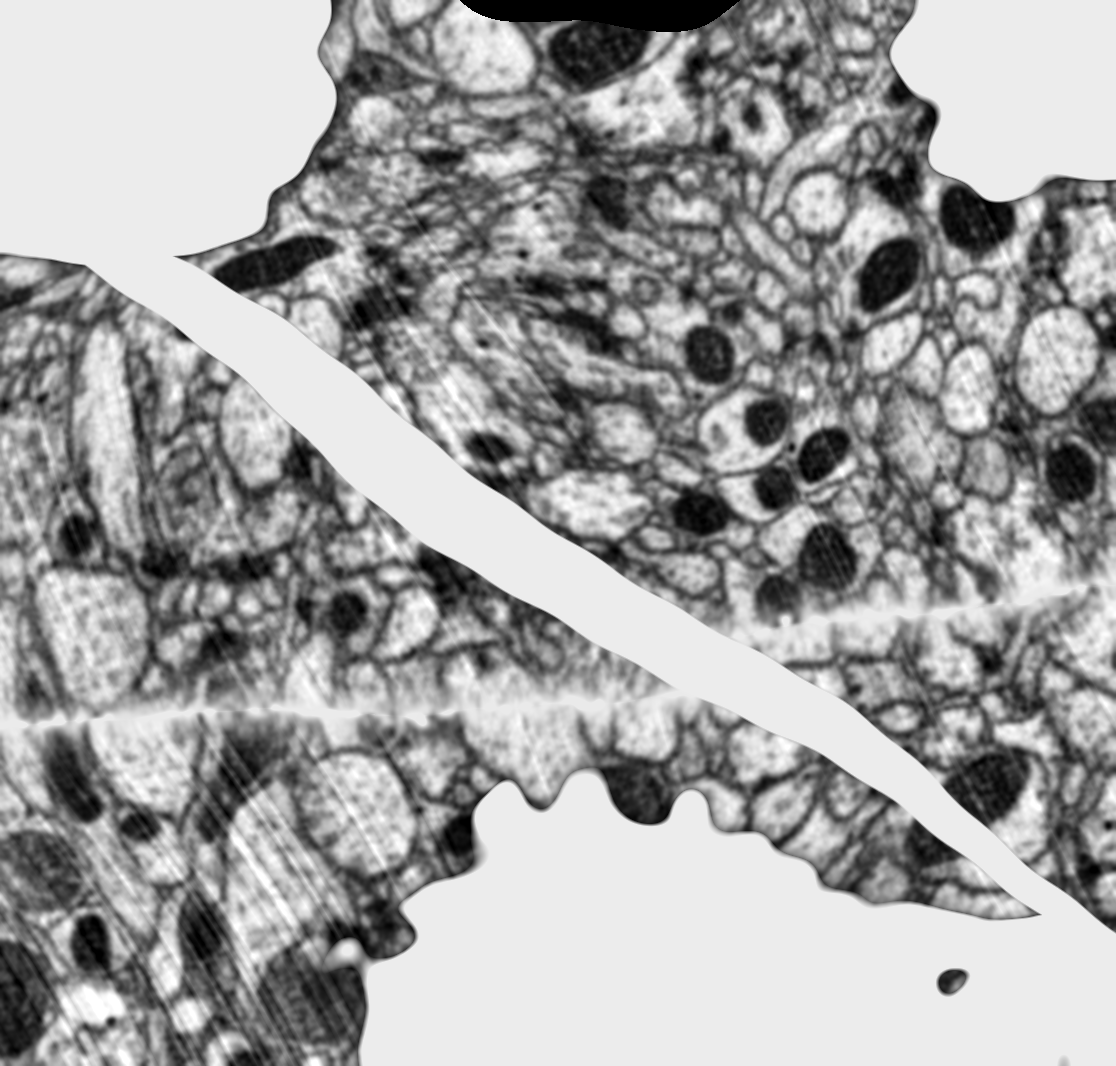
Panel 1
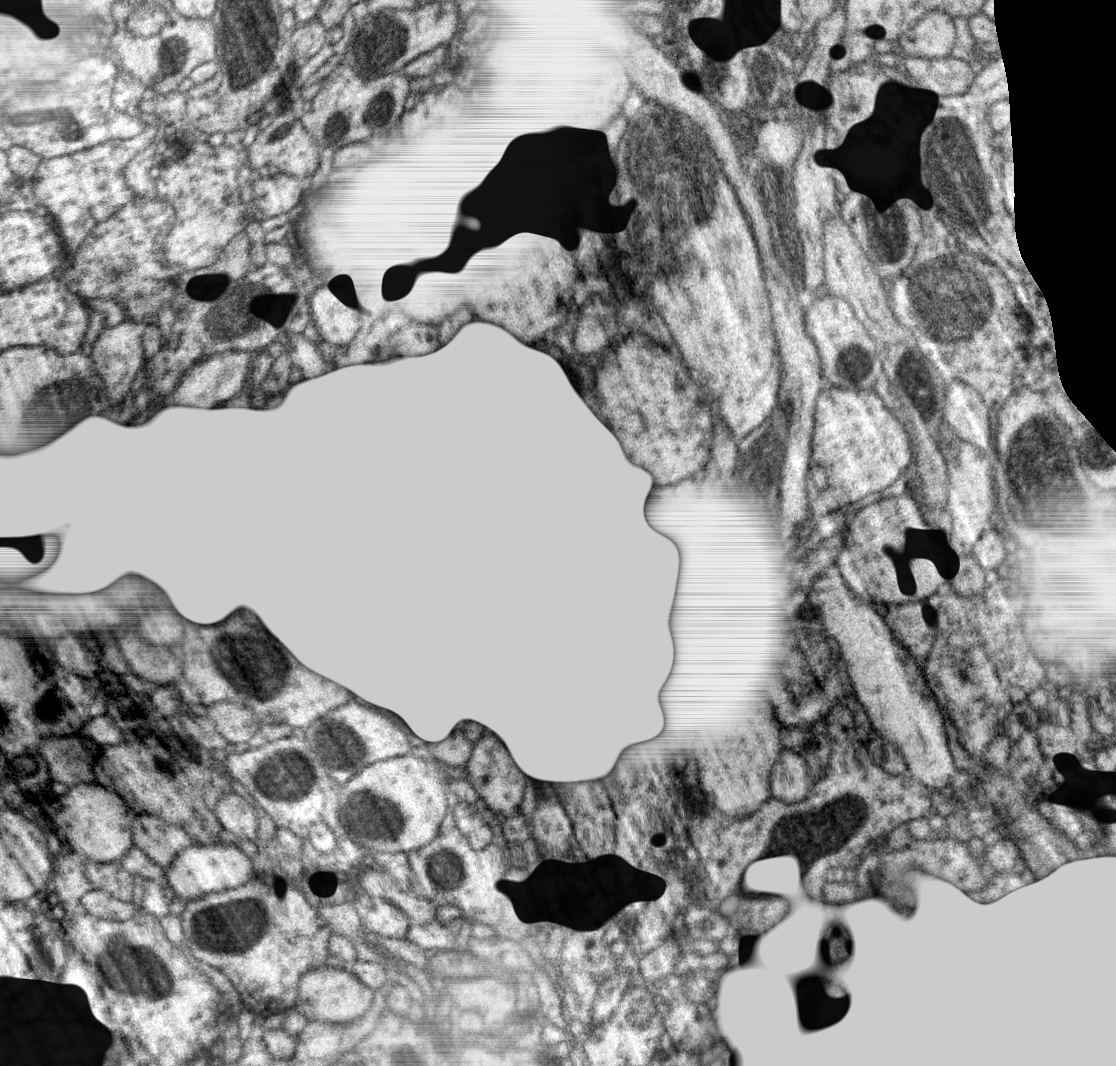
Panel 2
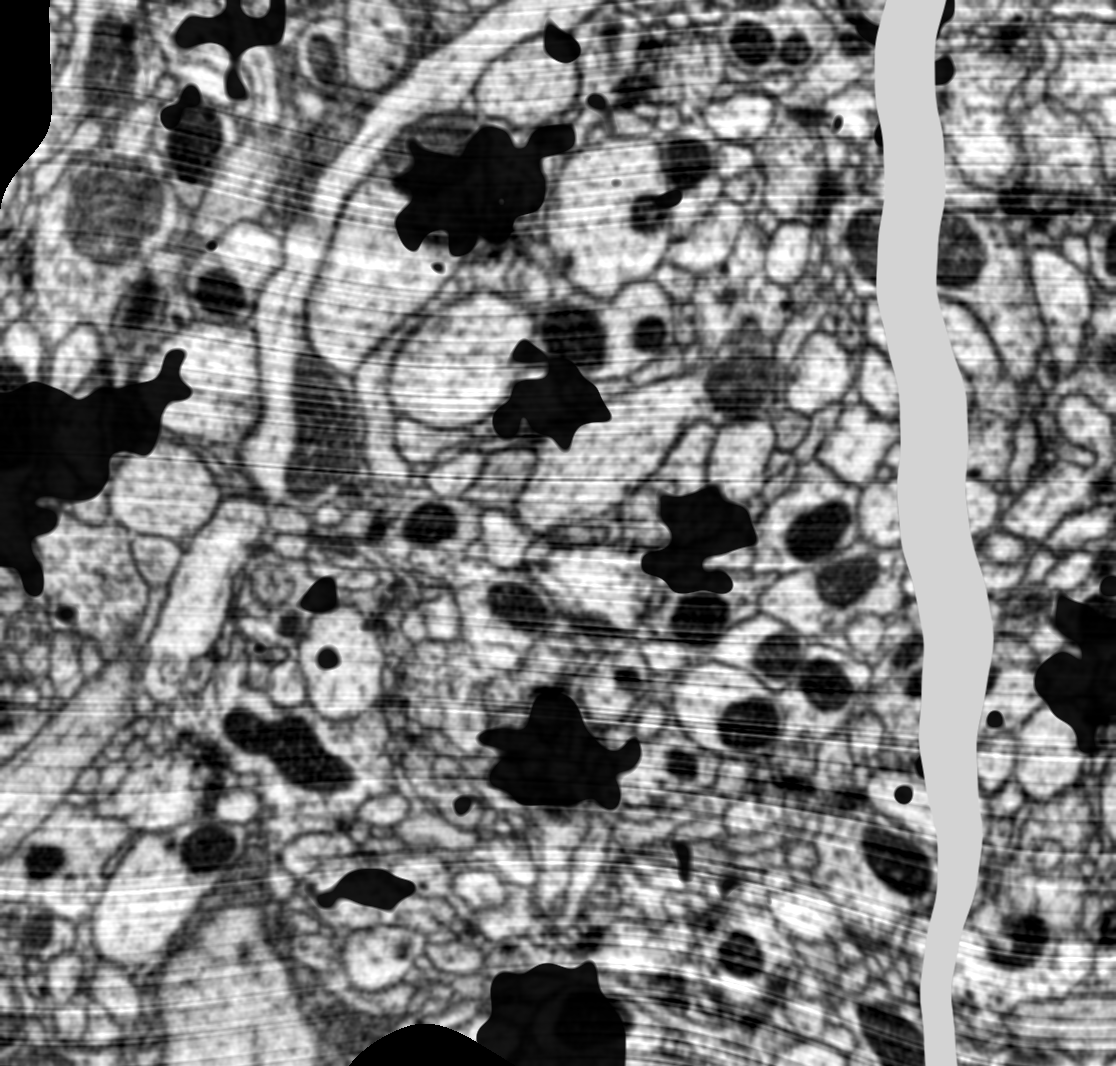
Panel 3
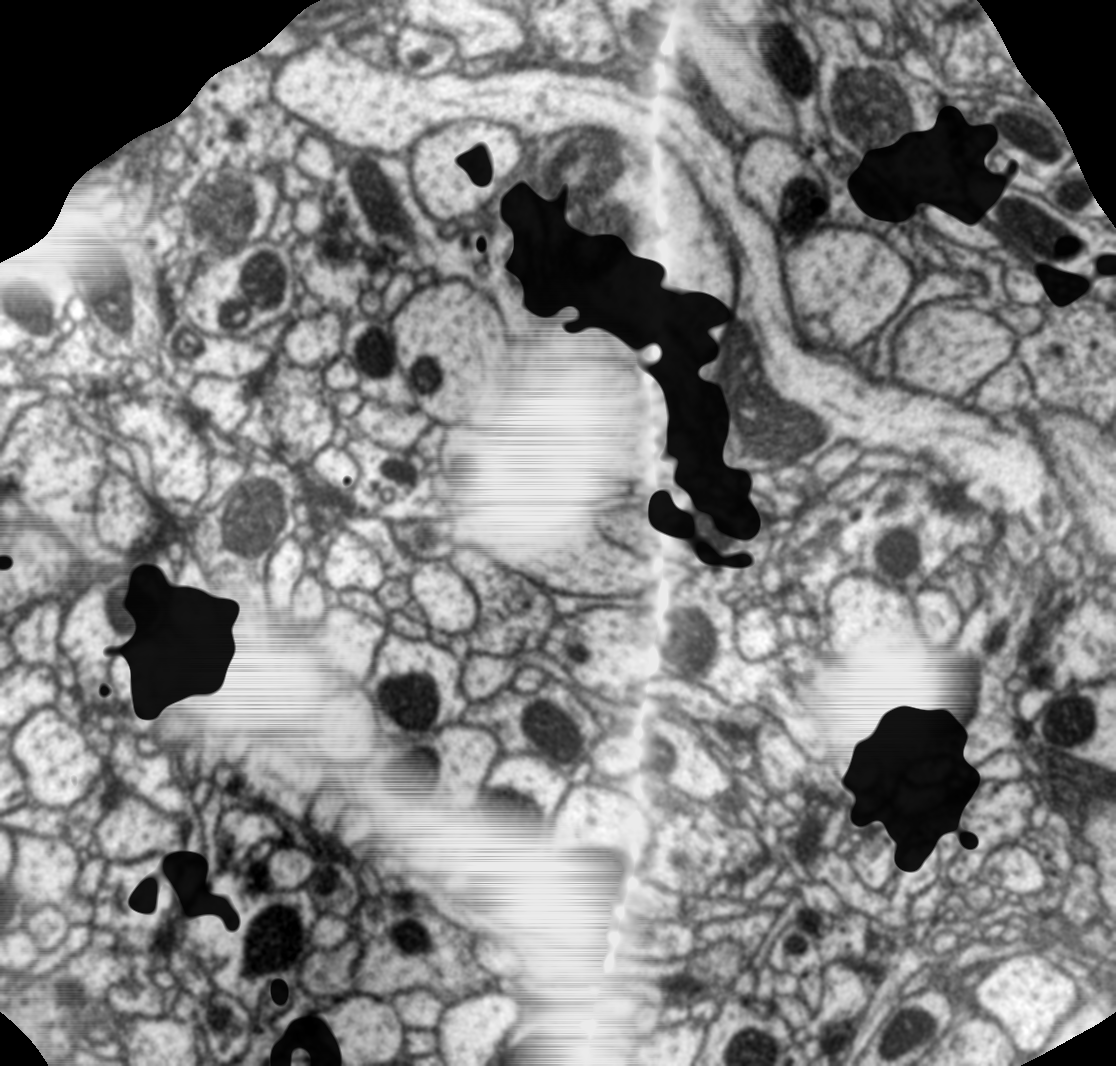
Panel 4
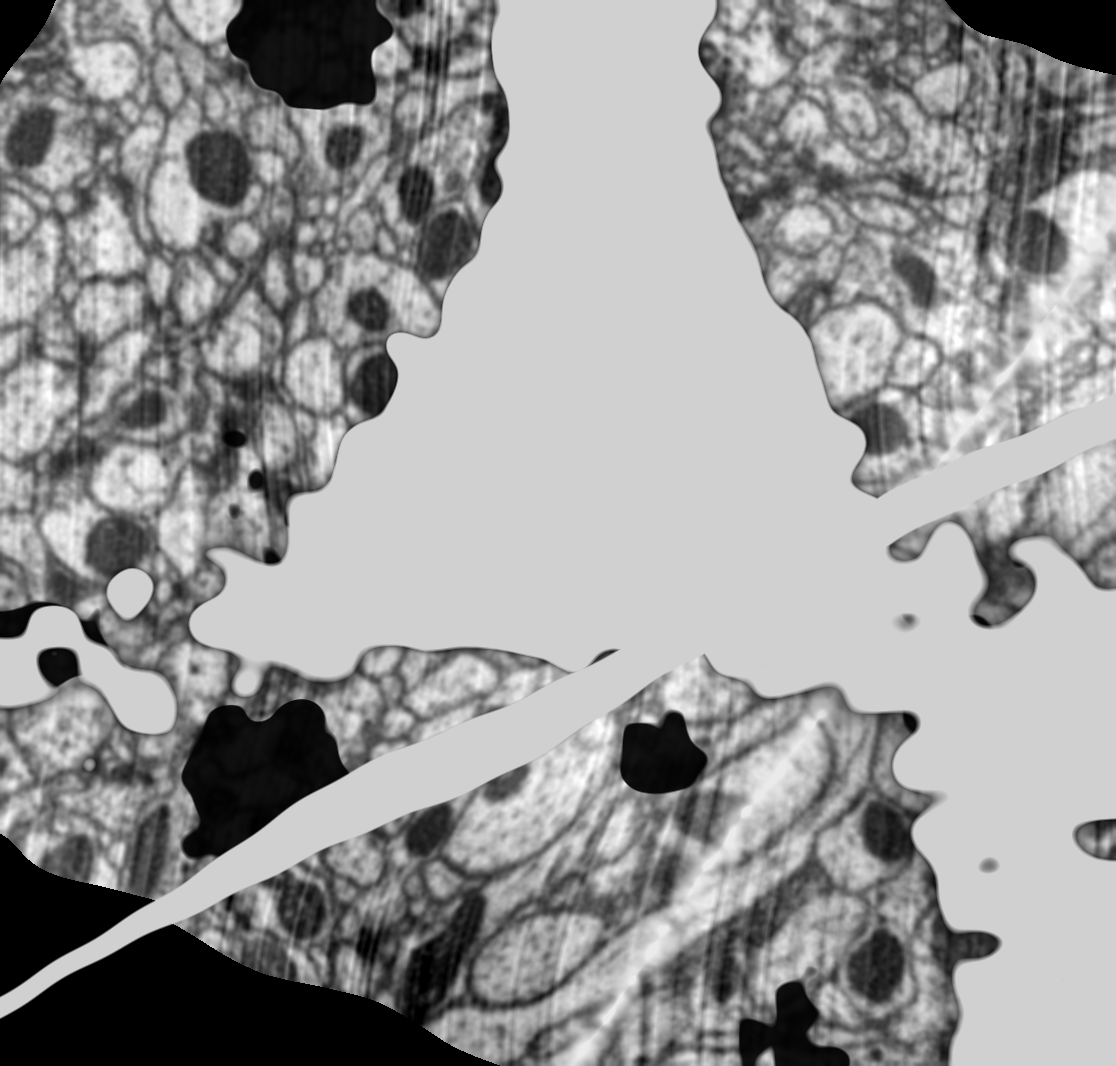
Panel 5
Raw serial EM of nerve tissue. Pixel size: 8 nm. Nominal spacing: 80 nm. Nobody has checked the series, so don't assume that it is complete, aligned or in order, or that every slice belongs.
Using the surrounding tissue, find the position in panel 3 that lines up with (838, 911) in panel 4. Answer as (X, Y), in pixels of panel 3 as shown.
(583, 878)

